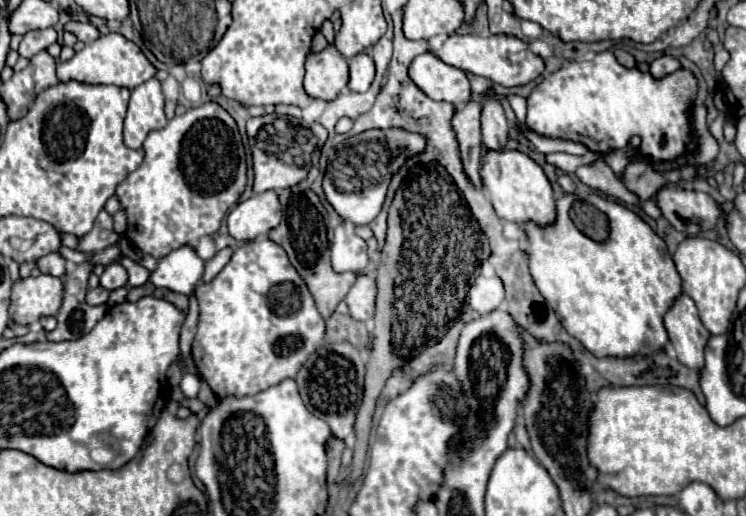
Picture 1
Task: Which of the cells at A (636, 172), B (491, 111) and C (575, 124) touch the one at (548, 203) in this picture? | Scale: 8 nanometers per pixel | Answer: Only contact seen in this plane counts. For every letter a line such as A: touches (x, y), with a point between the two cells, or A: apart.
A: apart
B: touches (496, 150)
C: apart

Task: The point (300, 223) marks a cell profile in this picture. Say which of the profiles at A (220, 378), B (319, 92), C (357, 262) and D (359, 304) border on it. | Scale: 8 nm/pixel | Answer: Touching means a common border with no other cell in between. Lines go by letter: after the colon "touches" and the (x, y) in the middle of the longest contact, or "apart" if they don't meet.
A: touches (298, 274)
B: apart
C: touches (332, 265)
D: touches (350, 287)

